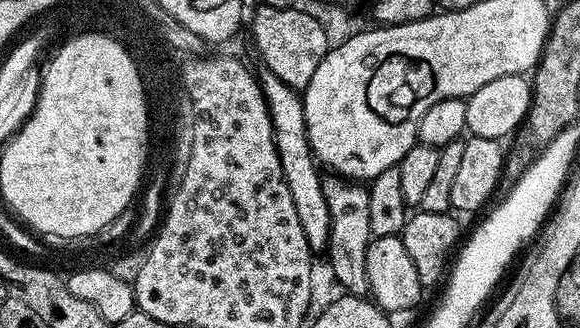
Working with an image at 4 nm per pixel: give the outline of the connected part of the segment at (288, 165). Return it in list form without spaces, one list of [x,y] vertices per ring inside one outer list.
[[[262,70],[259,78],[263,97],[269,103],[273,129],[277,132],[277,152],[283,165],[283,175],[291,189],[291,197],[295,201],[295,213],[299,213],[299,225],[303,225],[303,233],[309,242],[310,251],[324,252],[328,248],[331,234],[331,213],[327,197],[323,197],[321,188],[322,172],[315,162],[313,151],[309,148],[309,135],[305,131],[305,104],[302,96],[294,91],[291,85],[279,81],[275,73]]]

